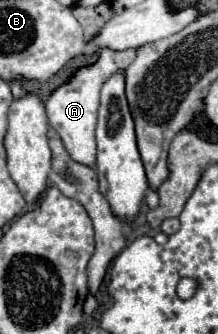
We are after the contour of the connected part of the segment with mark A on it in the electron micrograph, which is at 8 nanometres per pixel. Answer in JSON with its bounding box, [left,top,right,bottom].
[45,49,137,167]

